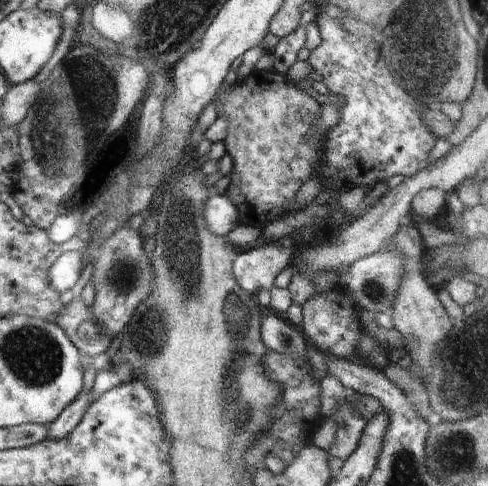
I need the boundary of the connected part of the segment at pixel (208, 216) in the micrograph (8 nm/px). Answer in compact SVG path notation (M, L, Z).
M213 192L205 200L204 218L213 235L226 237L240 226L238 209L226 195Z

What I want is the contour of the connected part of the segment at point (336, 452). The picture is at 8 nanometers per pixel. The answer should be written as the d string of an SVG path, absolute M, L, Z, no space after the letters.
M344 400L332 418L336 420L338 428L335 442L328 450L329 456L345 461L357 447L367 421L360 417L359 413L352 412L347 400Z

